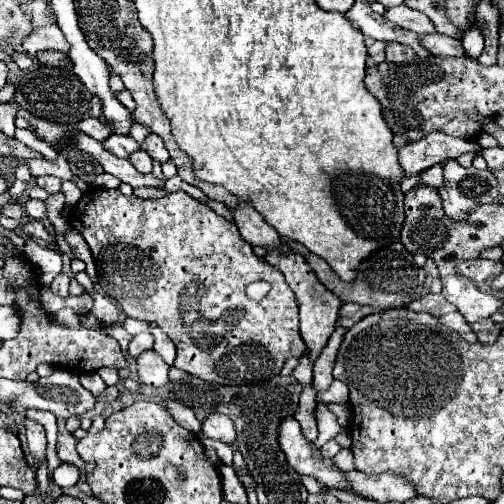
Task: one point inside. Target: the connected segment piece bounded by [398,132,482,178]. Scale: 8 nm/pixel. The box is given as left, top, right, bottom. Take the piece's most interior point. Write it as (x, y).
(415, 157)

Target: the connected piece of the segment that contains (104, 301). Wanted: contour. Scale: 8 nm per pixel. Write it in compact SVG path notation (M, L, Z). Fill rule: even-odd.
M92 290L90 292L92 298L94 298L94 306L90 310L91 314L94 314L104 326L112 326L120 320L120 308L108 298L108 296L102 296L100 292Z

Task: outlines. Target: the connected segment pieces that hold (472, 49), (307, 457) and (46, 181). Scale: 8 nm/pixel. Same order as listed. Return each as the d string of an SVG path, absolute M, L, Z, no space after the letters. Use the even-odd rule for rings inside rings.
M472 26L470 30L466 30L466 34L462 36L462 48L468 58L478 58L482 54L484 38L482 38L478 26Z
M288 418L284 420L284 424L280 424L280 446L286 454L288 464L296 472L316 478L326 488L352 492L348 488L346 474L338 470L332 458L324 458L320 454L320 448L304 438L300 424L294 418Z
M38 176L36 178L36 184L40 188L44 188L48 194L56 194L62 190L62 180L60 178L54 178L54 176Z

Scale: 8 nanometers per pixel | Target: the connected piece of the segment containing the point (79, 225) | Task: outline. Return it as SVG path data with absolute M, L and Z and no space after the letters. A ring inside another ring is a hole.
M94 188L94 190L88 190L82 196L82 200L72 208L70 224L72 224L72 228L76 228L84 236L86 244L92 250L92 256L94 256L94 262L96 262L96 268L98 268L98 284L102 286L102 290L118 302L118 306L124 310L126 316L158 324L170 336L170 340L176 344L178 356L174 360L174 366L178 370L184 370L190 376L196 376L196 378L206 380L206 382L236 384L238 386L238 384L250 384L250 382L256 382L256 380L262 380L262 378L268 380L268 378L280 374L280 370L282 370L288 356L300 356L300 354L306 352L306 346L304 346L304 342L300 338L300 332L298 332L298 302L296 302L294 292L284 282L282 272L278 268L270 266L266 260L258 258L252 252L252 246L246 240L240 238L240 232L238 232L234 222L228 222L226 218L218 216L210 206L204 206L204 204L196 202L190 194L174 192L174 194L162 196L158 200L140 200L136 196L122 196L118 190L98 190L98 188ZM256 280L266 280L272 286L270 292L266 294L266 298L262 298L260 302L246 296L246 286L250 282L256 282Z

